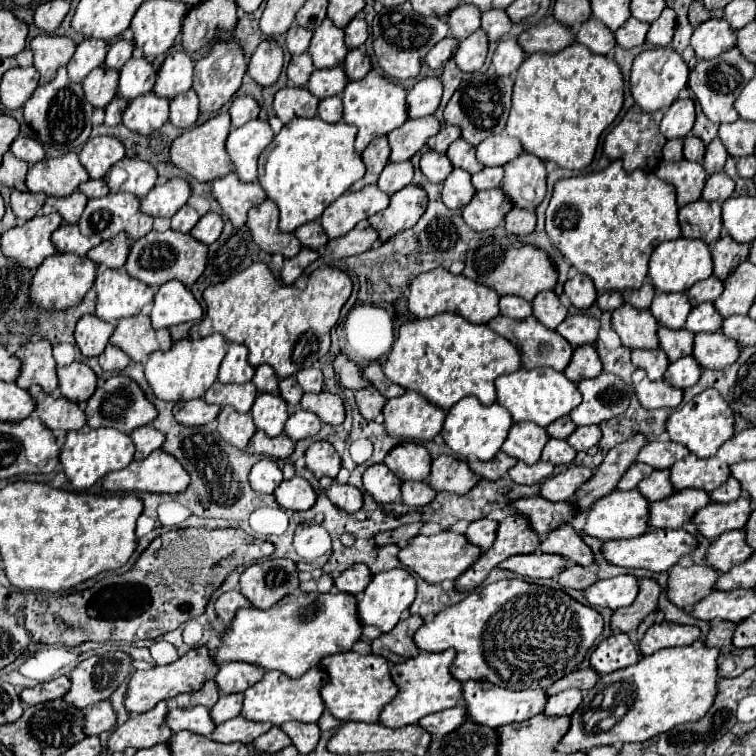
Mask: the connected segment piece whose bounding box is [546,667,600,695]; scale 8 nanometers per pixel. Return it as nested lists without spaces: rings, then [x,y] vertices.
[[[588,667],[588,669],[576,669],[568,677],[562,677],[560,681],[556,681],[546,691],[552,693],[552,695],[556,695],[560,691],[566,691],[566,689],[572,689],[572,687],[582,689],[582,691],[588,691],[588,689],[592,689],[592,685],[596,685],[598,679],[600,679],[600,673],[596,673],[592,667]]]

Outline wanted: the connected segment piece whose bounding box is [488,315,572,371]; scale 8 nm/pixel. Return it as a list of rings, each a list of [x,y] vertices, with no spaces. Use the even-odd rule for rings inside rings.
[[[504,315],[494,317],[488,327],[502,335],[504,339],[512,341],[518,349],[520,349],[520,357],[522,357],[522,369],[536,369],[536,367],[552,367],[556,371],[564,371],[566,365],[570,363],[572,357],[572,345],[558,335],[556,331],[544,327],[540,321],[536,321],[536,317],[528,317],[528,319],[508,319]]]

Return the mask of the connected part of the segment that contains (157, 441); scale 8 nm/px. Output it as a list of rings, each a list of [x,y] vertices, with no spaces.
[[[138,427],[130,433],[130,437],[136,445],[136,455],[134,455],[136,461],[148,457],[152,451],[160,449],[160,445],[164,443],[164,435],[160,431],[156,431],[154,427]]]

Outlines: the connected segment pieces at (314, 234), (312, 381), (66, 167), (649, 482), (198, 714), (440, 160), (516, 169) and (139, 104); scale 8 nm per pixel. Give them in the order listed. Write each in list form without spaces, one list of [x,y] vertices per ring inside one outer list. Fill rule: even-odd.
[[[310,221],[310,223],[302,225],[300,229],[296,229],[294,235],[300,239],[300,243],[304,247],[310,247],[310,249],[316,249],[316,251],[322,251],[324,245],[328,243],[328,237],[322,231],[320,221]]]
[[[302,369],[296,373],[296,379],[302,387],[302,391],[306,393],[320,393],[322,391],[322,383],[324,383],[324,377],[322,377],[322,371],[320,369]]]
[[[66,153],[62,157],[42,159],[32,165],[26,175],[26,187],[32,193],[44,193],[48,197],[68,197],[88,179],[88,171],[78,161],[78,155]]]
[[[664,469],[664,471],[654,471],[648,479],[640,481],[640,485],[636,487],[648,501],[660,501],[660,499],[666,499],[674,493],[672,489],[672,481],[668,481],[668,473],[670,469]]]
[[[196,705],[190,709],[174,707],[168,711],[166,723],[174,733],[188,729],[188,731],[198,733],[198,735],[212,735],[212,731],[216,729],[216,723],[212,721],[210,709],[204,705]]]
[[[426,151],[420,159],[420,169],[422,169],[422,173],[426,175],[428,181],[442,183],[450,175],[452,165],[450,165],[446,155],[440,155],[436,151]]]
[[[522,153],[514,161],[504,165],[504,181],[500,184],[508,199],[518,207],[518,209],[534,209],[542,203],[546,195],[546,167],[544,161],[530,155]],[[530,185],[536,191],[534,201],[522,199],[522,187]]]
[[[146,93],[130,101],[124,111],[124,125],[140,135],[148,135],[168,121],[168,99]]]

